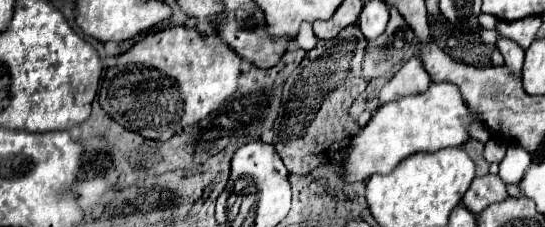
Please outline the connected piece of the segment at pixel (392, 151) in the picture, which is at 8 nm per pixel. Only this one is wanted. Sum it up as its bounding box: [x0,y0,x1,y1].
[345,83,473,179]

